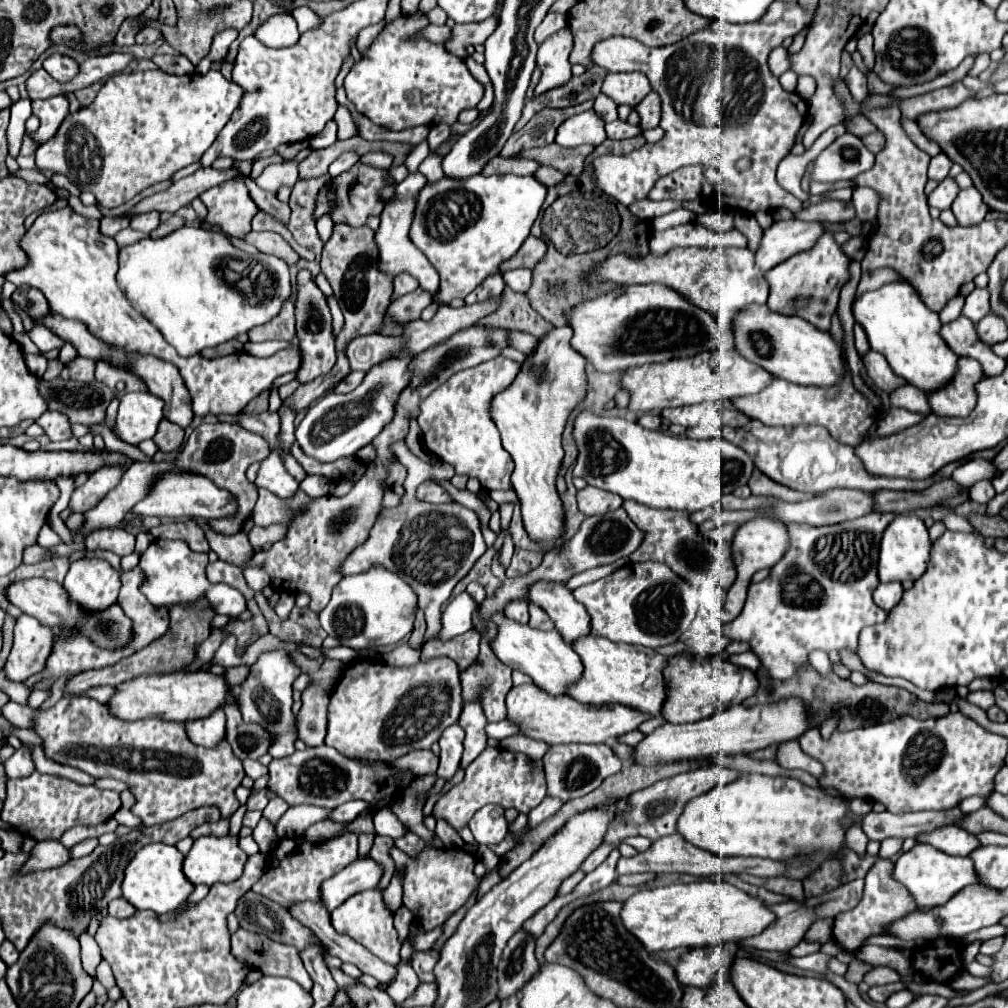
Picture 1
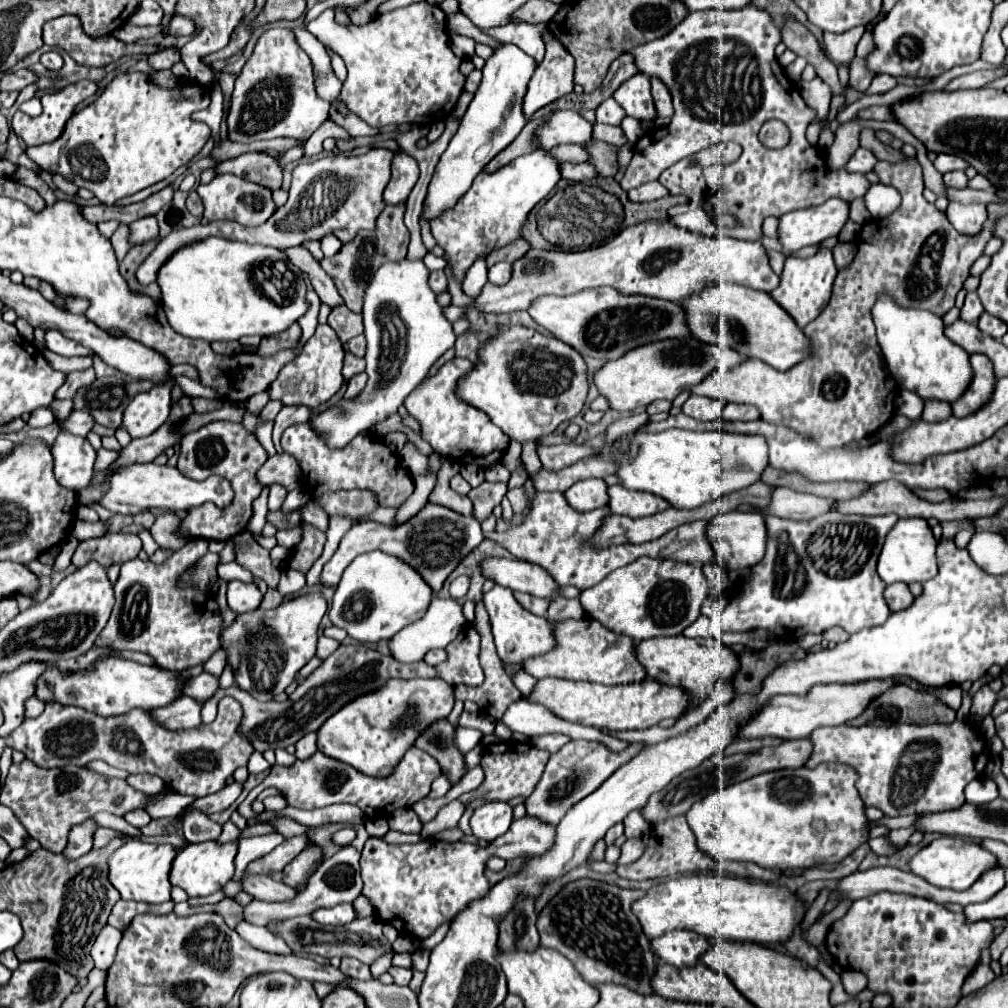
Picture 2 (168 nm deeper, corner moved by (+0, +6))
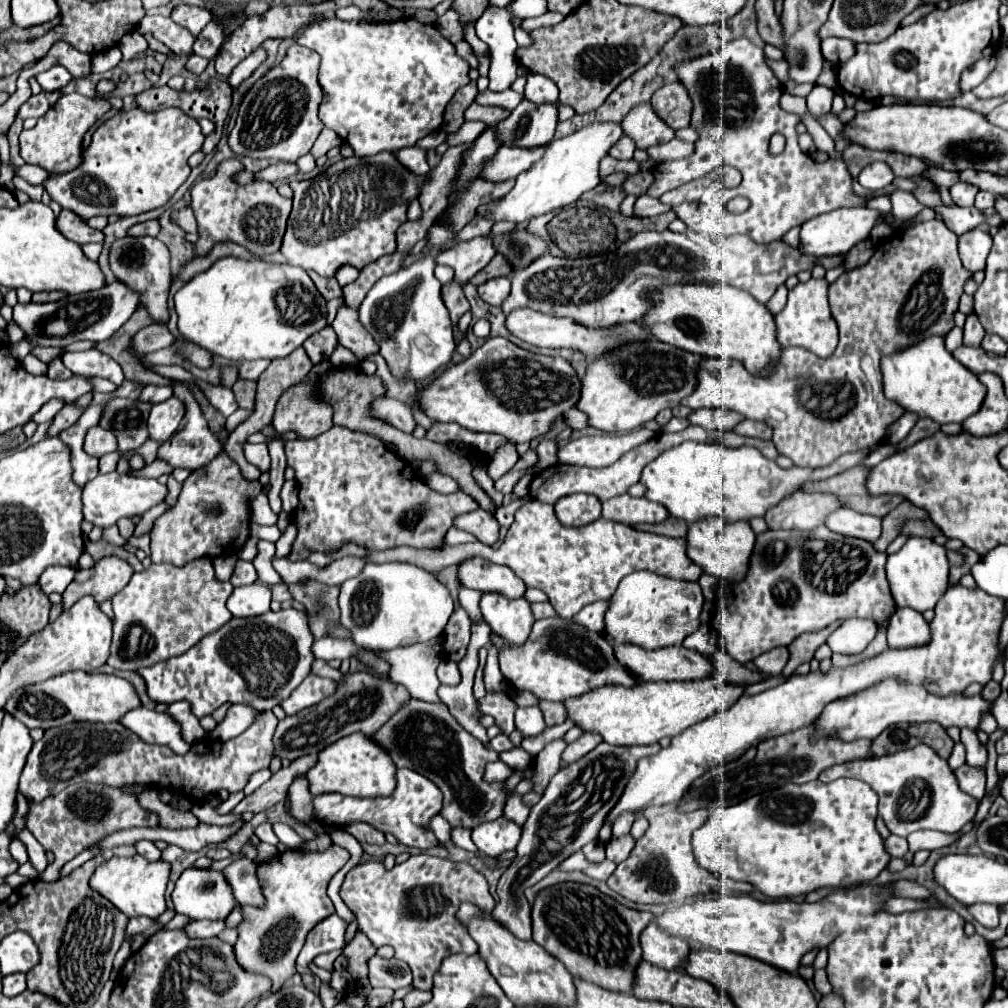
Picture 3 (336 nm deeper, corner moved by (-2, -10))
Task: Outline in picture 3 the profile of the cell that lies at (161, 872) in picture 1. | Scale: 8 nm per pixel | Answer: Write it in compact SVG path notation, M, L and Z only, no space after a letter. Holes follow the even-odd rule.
M135 854L133 858L121 858L121 856L111 856L99 868L95 868L89 886L105 896L115 908L119 908L125 916L147 916L147 918L157 918L161 916L167 906L165 906L165 888L169 880L169 870L171 866L163 860L149 862L143 856Z

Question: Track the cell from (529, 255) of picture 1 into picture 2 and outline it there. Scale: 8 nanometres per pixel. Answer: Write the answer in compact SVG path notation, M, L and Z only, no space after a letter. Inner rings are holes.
M519 238L519 240L515 240L513 244L509 244L507 248L501 248L501 250L491 252L485 262L487 262L489 268L491 268L493 264L497 264L497 262L515 262L515 260L523 258L523 254L527 254L529 248L531 248L531 244L529 244L525 238Z

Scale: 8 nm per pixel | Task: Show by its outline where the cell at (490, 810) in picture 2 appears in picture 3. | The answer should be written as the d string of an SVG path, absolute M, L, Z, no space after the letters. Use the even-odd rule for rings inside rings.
M501 816L497 820L479 824L471 832L471 836L473 836L473 842L477 844L479 852L483 852L487 856L499 856L507 850L515 850L515 846L519 844L519 838L521 838L521 828L515 822Z

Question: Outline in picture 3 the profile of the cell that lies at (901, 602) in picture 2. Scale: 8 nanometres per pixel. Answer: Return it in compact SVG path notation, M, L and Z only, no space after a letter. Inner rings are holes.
M899 608L887 628L887 644L893 650L929 644L929 624L919 612Z

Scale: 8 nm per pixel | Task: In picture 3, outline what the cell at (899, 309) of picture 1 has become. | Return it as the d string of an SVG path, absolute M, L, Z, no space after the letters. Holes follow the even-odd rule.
M929 336L911 348L883 358L881 370L885 396L889 400L915 412L919 418L931 418L939 424L967 420L981 408L981 400L985 400L985 386L945 350L941 336Z

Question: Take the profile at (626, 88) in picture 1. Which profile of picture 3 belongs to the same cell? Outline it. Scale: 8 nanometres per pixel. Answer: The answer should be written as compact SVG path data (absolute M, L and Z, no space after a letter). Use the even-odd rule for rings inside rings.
M649 102L635 106L625 116L625 120L621 122L621 126L623 126L623 132L629 138L633 138L635 146L641 148L641 150L647 150L647 148L651 148L655 144L661 144L661 142L669 142L675 136L675 130L669 128L655 114L655 110L651 108Z

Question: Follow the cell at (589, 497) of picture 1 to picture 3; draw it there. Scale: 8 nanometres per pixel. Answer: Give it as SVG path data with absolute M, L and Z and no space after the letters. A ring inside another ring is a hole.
M589 494L565 496L555 504L555 514L565 526L581 526L601 518L601 502Z

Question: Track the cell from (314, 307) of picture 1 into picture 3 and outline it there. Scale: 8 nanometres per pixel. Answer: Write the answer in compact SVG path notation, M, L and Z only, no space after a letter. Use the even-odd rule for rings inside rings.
M323 362L319 366L313 366L313 370L309 372L309 376L301 384L291 386L279 398L277 408L275 408L275 416L273 416L273 426L275 426L275 430L279 434L283 434L283 432L295 432L299 440L311 440L311 438L317 438L319 434L327 432L333 426L333 422L331 422L333 410L329 408L329 404L323 404L321 400L317 400L317 378L321 378L321 374L329 372L329 368L331 368L331 362Z

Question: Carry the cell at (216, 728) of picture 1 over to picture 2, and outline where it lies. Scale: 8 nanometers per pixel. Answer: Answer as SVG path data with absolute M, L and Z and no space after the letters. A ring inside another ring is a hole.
M181 696L169 706L153 710L155 720L159 720L169 730L191 730L203 724L201 720L203 704L199 700L191 700L191 696Z

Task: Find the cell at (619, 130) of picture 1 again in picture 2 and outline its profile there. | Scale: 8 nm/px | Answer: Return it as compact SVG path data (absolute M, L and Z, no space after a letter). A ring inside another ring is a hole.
M595 124L593 138L595 138L595 140L609 142L609 144L615 144L617 148L627 142L627 136L625 136L625 132L621 130L621 126L611 126L611 124Z

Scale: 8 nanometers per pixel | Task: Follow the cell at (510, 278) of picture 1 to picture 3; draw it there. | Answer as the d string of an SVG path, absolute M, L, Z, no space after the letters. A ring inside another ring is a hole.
M499 276L493 280L487 280L485 284L479 286L479 296L491 306L499 306L511 290L511 278L509 276Z

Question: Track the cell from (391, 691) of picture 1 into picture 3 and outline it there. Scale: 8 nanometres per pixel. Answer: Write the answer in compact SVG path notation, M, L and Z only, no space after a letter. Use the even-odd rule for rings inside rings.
M351 734L319 752L319 762L307 772L311 796L339 792L345 796L389 796L395 788L395 764L389 754L365 734Z

